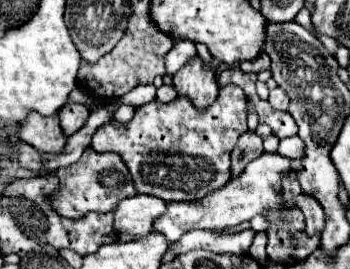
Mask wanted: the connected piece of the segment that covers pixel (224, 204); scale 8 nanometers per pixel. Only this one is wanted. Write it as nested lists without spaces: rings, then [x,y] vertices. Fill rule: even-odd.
[[[262,152],[260,158],[252,160],[244,172],[240,174],[240,178],[230,180],[226,186],[222,186],[220,190],[206,194],[200,200],[192,200],[192,202],[170,202],[168,210],[156,218],[156,222],[152,224],[156,232],[164,234],[170,242],[180,240],[182,234],[186,234],[188,230],[224,230],[224,228],[232,228],[238,226],[240,222],[250,220],[254,214],[264,214],[270,210],[276,210],[280,206],[280,196],[276,192],[276,188],[282,186],[282,176],[290,170],[290,158],[280,156],[278,152]]]

